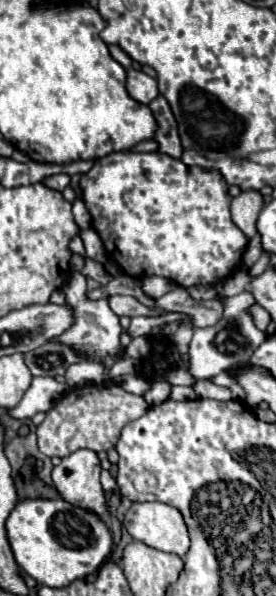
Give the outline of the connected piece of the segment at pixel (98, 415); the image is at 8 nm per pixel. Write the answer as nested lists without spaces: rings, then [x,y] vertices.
[[[117,383],[110,386],[90,384],[73,389],[51,410],[47,410],[43,424],[39,424],[39,430],[37,430],[39,450],[45,456],[59,456],[59,458],[69,456],[79,448],[89,448],[95,452],[109,450],[115,446],[123,426],[141,418],[147,412],[147,408],[149,408],[147,404],[143,406],[143,396],[129,394]]]

